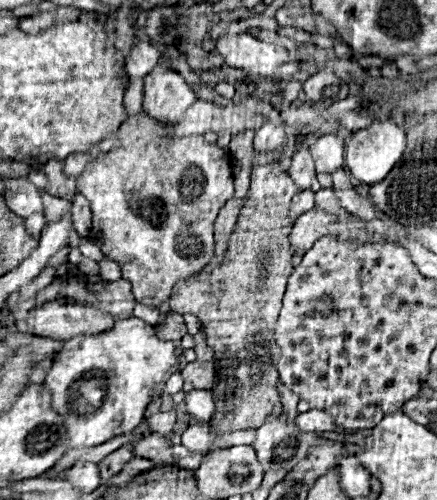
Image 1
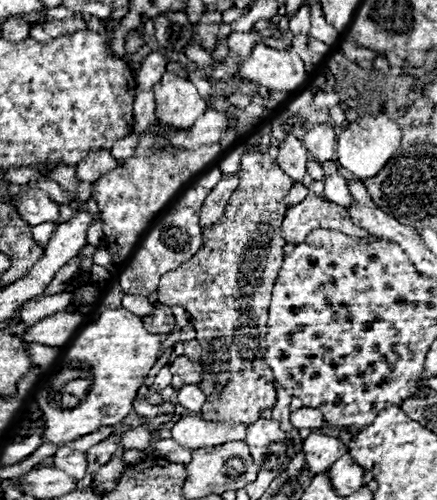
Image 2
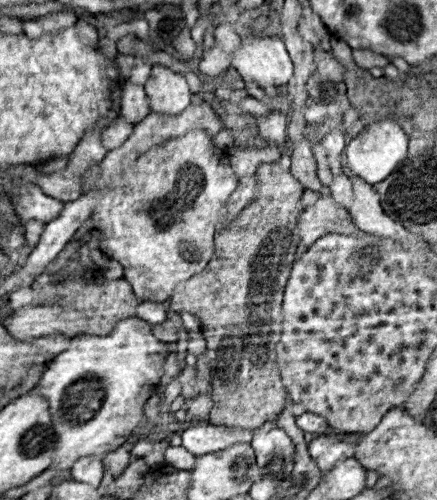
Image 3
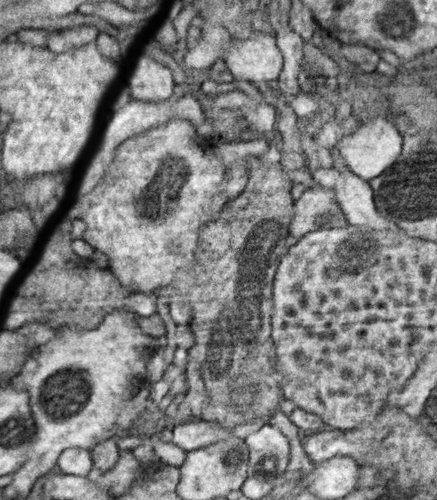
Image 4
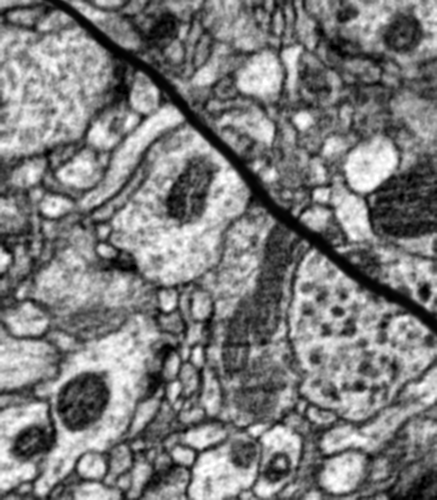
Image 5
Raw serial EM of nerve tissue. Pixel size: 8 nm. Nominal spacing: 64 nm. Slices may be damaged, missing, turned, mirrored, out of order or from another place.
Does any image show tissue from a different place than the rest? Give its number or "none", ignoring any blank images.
none

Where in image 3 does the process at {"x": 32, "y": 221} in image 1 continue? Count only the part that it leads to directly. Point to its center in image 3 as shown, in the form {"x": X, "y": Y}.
{"x": 32, "y": 234}

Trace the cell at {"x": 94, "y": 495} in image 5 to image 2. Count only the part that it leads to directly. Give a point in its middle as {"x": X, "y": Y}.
{"x": 51, "y": 483}

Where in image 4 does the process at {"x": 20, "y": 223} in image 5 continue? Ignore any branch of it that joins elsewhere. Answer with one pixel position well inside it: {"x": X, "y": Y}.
{"x": 12, "y": 228}

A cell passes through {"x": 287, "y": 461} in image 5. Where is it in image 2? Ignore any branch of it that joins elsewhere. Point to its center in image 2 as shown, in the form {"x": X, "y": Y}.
{"x": 272, "y": 450}

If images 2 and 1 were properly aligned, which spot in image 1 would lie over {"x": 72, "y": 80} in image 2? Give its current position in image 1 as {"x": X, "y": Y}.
{"x": 62, "y": 72}

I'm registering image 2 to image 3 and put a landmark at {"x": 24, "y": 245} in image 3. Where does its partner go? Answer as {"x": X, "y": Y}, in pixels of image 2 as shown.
{"x": 32, "y": 251}

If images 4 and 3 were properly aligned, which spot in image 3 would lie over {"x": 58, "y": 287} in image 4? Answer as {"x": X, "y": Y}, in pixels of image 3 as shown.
{"x": 76, "y": 297}

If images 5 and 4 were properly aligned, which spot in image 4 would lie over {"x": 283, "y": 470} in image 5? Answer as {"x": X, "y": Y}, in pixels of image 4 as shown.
{"x": 271, "y": 472}

